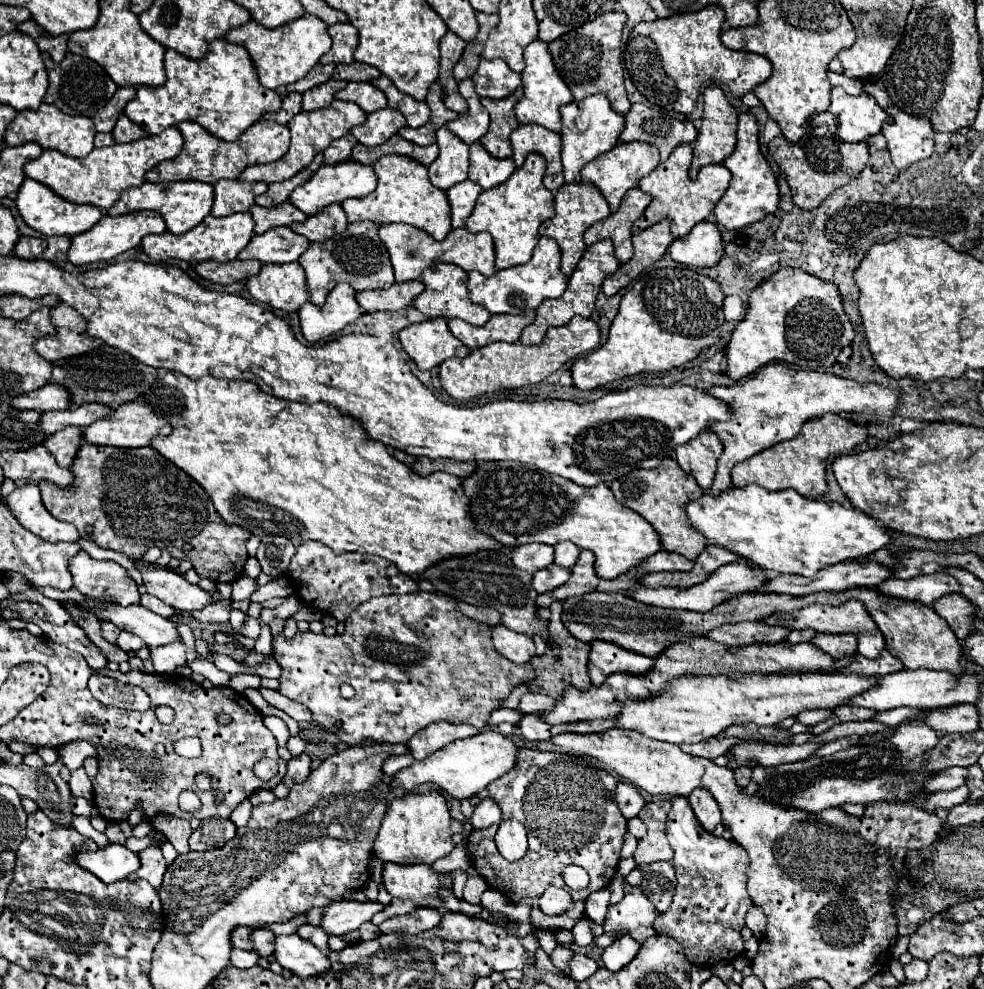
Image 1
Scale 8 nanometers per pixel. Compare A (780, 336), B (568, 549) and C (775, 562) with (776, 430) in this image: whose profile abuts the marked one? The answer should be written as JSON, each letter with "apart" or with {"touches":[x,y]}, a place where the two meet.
{"A":{"touches":[759,368]},"B":"apart","C":{"touches":[719,493]}}

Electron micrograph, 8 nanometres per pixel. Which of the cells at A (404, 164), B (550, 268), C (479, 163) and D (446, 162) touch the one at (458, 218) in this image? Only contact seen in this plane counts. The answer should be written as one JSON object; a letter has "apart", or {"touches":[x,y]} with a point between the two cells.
{"A":{"touches":[450,209]},"B":"apart","C":{"touches":[475,183]},"D":{"touches":[455,184]}}

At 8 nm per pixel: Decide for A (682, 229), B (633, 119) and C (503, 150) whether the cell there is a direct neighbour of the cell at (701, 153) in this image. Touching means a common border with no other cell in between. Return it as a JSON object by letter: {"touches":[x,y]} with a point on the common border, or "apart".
{"A":{"touches":[701,168]},"B":{"touches":[695,138]},"C":"apart"}

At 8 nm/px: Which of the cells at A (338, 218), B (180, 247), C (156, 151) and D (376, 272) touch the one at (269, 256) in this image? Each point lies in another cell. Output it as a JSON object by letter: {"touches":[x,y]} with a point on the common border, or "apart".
{"A":{"touches":[300,234]},"B":{"touches":[246,245]},"C":"apart","D":{"touches":[304,251]}}

